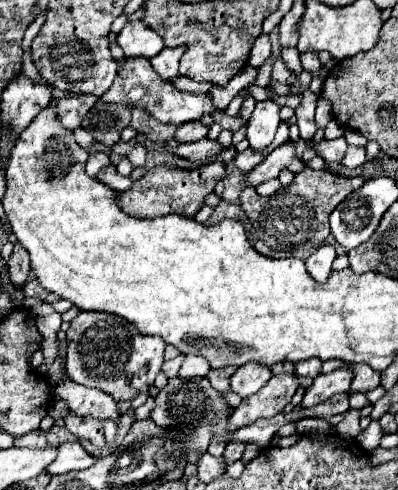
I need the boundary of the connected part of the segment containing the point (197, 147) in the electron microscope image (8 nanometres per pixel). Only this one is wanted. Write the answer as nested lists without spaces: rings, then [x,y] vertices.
[[[198,140],[198,142],[190,142],[190,144],[178,144],[174,148],[170,148],[170,152],[174,156],[180,156],[180,158],[186,158],[190,162],[204,162],[216,154],[222,152],[222,148],[218,146],[216,140]]]

